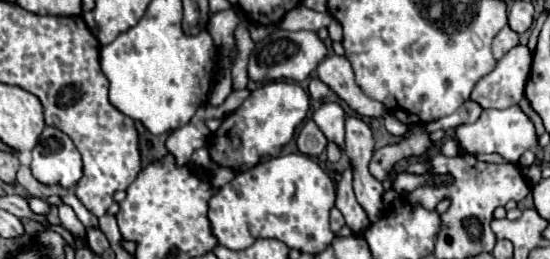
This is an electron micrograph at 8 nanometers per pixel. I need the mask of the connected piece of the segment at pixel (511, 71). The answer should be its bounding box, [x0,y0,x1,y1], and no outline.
[471,45,531,109]

